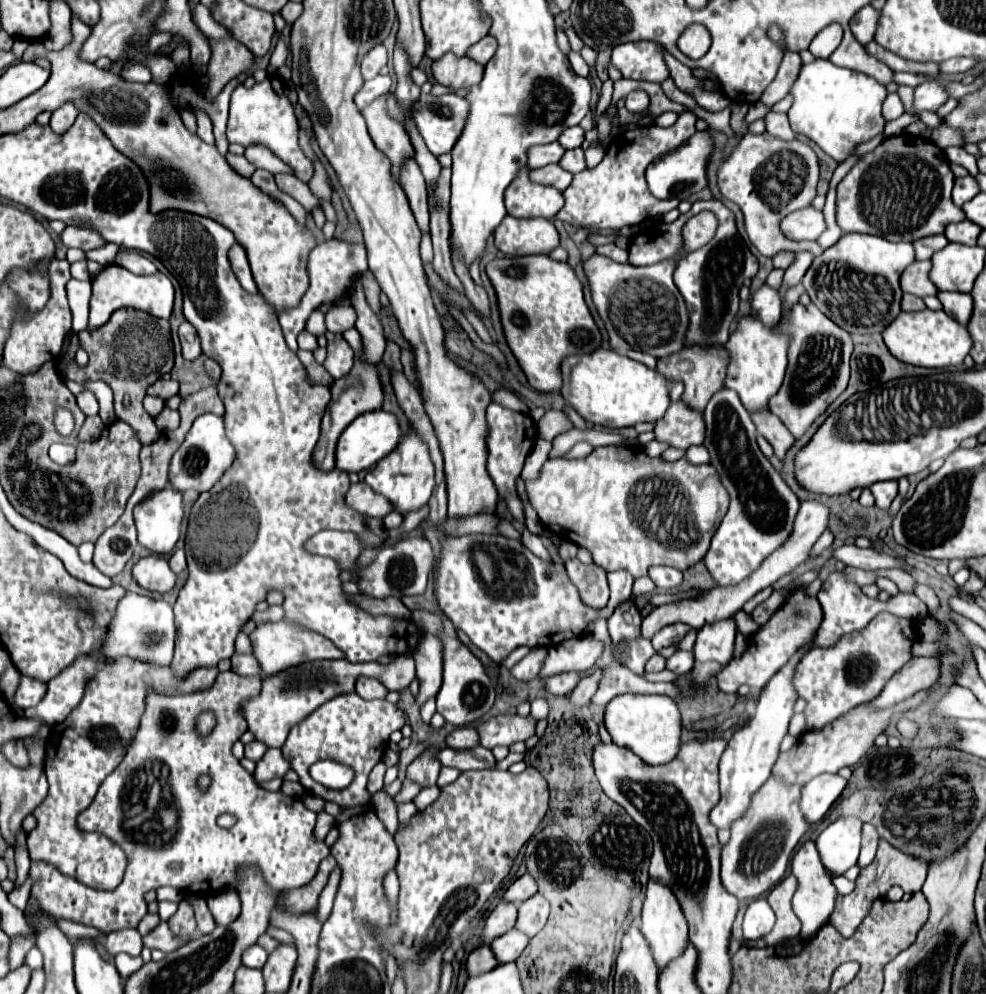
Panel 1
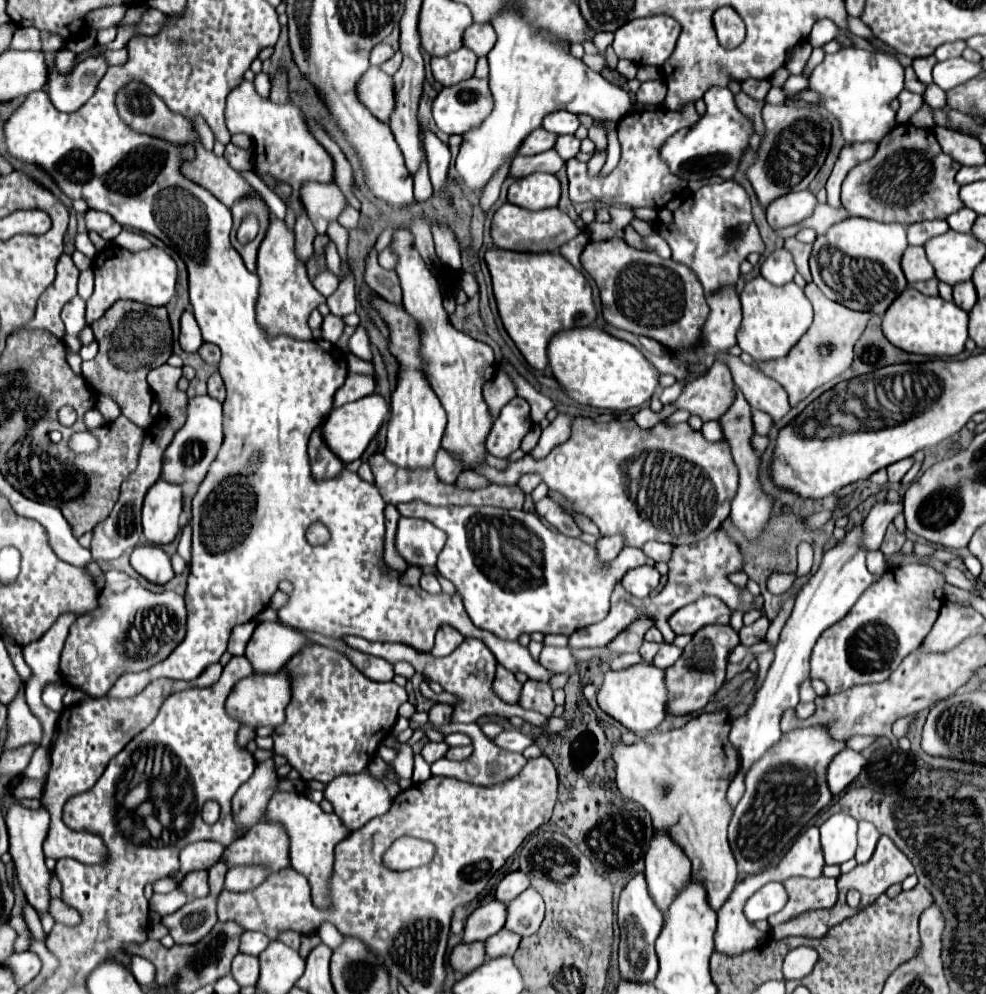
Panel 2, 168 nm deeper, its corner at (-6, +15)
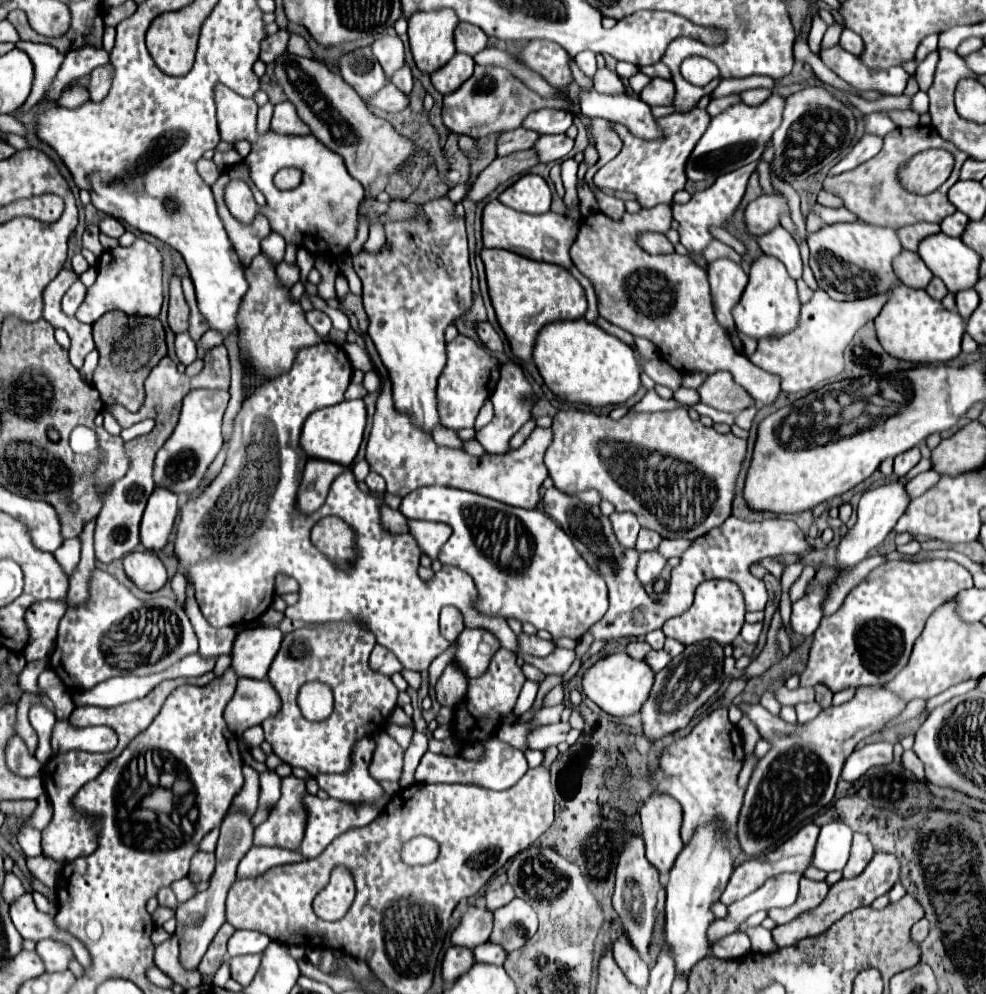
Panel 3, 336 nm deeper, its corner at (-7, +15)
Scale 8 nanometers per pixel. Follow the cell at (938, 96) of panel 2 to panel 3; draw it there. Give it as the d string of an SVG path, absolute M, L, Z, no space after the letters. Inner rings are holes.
M916 92L914 96L912 96L912 110L914 112L918 112L918 114L924 114L924 112L928 112L928 94L926 92Z

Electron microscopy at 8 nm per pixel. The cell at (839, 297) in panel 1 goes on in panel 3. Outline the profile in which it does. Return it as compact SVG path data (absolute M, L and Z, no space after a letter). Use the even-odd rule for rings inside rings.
M866 222L830 224L808 234L810 268L820 288L834 300L858 300L874 294L886 294L898 284L892 260L902 252L902 242L894 228L880 228Z

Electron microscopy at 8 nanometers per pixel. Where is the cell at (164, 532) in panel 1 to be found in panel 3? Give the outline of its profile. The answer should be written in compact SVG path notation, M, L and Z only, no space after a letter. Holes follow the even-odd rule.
M154 488L140 524L140 542L146 550L162 550L166 546L168 536L174 528L176 514L178 496L168 488Z

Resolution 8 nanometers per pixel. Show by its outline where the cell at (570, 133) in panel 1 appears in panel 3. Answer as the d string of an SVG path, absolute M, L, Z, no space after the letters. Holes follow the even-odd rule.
M546 108L546 110L536 110L530 112L522 126L528 130L536 130L538 134L562 134L566 132L574 122L574 116L568 110L558 110L558 108Z

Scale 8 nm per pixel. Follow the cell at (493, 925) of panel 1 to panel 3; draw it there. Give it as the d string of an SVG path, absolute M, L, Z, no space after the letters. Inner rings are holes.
M470 906L468 912L462 916L460 926L452 932L452 942L456 946L476 948L478 944L484 944L492 934L494 914L486 908Z

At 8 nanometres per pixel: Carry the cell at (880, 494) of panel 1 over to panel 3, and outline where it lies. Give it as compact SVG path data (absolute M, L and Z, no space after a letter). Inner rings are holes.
M912 448L912 452L904 452L896 456L894 460L894 474L904 476L908 470L911 470L920 461L920 450Z

